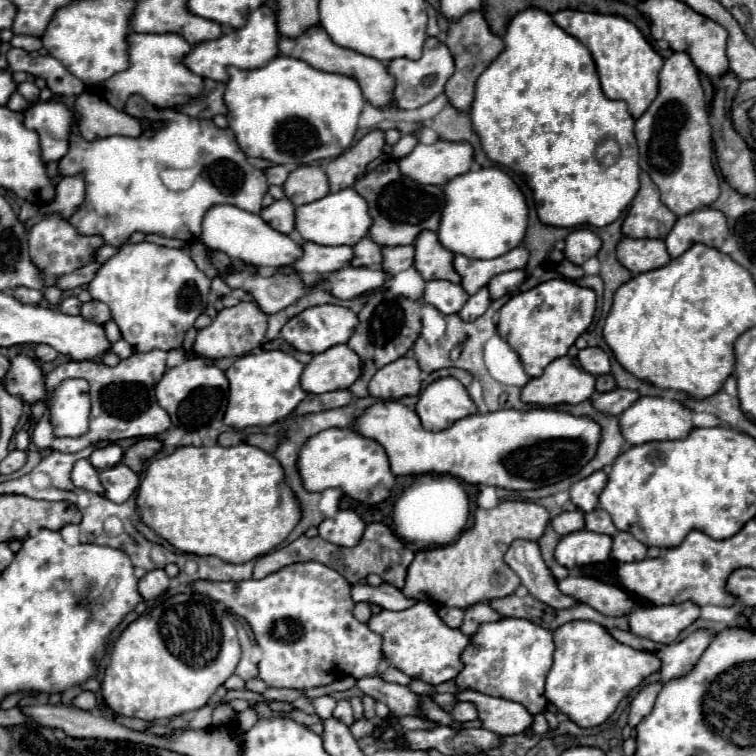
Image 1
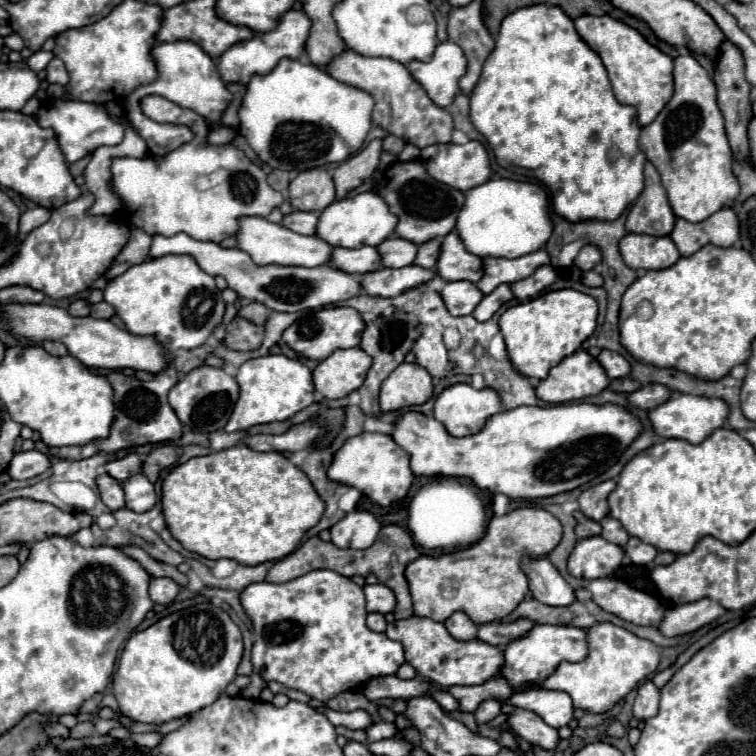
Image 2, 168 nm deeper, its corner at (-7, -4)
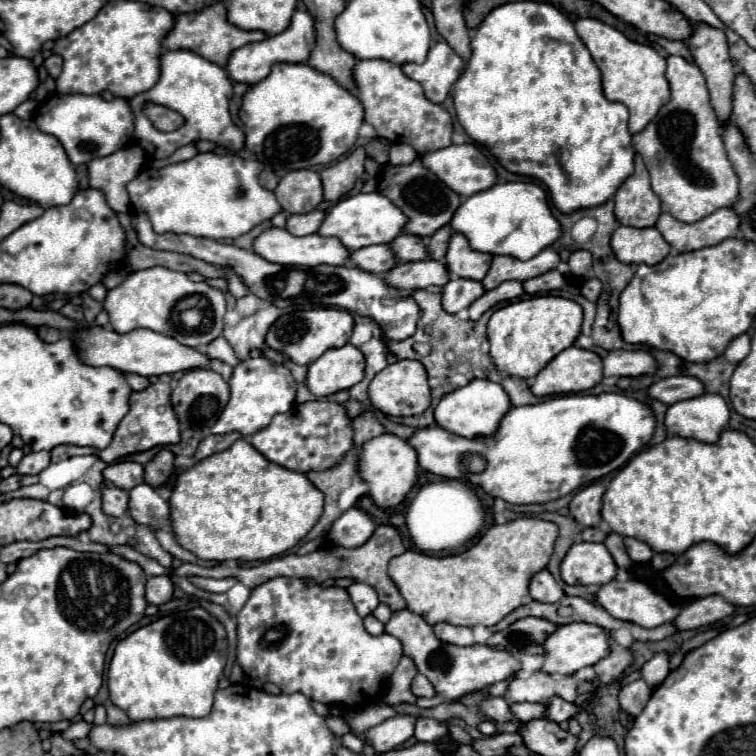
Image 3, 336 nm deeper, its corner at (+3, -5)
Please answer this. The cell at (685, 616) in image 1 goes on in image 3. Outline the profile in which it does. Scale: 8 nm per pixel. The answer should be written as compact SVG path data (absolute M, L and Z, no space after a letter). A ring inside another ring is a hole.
M706 596L692 600L682 606L680 614L672 620L672 624L678 630L694 630L712 622L718 622L726 616L730 616L734 606L730 606L724 598L720 596Z

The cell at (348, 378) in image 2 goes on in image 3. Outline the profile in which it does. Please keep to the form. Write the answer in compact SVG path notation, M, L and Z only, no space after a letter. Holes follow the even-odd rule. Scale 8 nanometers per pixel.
M346 344L342 348L326 350L316 362L308 366L306 386L316 398L326 398L334 392L348 390L364 378L362 352Z

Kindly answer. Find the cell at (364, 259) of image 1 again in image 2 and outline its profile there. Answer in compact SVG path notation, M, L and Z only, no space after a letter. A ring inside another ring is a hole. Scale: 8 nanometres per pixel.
M390 237L378 245L378 253L382 255L384 267L406 267L414 263L418 245L400 237Z

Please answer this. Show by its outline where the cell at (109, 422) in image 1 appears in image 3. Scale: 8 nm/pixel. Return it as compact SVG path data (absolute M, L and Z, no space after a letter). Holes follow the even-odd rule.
M160 376L146 390L130 394L130 410L120 420L110 446L106 446L104 450L98 450L98 448L82 448L82 446L64 444L64 446L56 446L50 450L50 460L60 462L70 456L94 454L100 460L104 460L106 464L112 464L114 460L118 460L122 456L128 456L134 452L144 452L154 446L168 446L168 444L178 444L178 442L180 442L180 428L178 428L178 418L176 418L172 404L170 404L170 376Z

